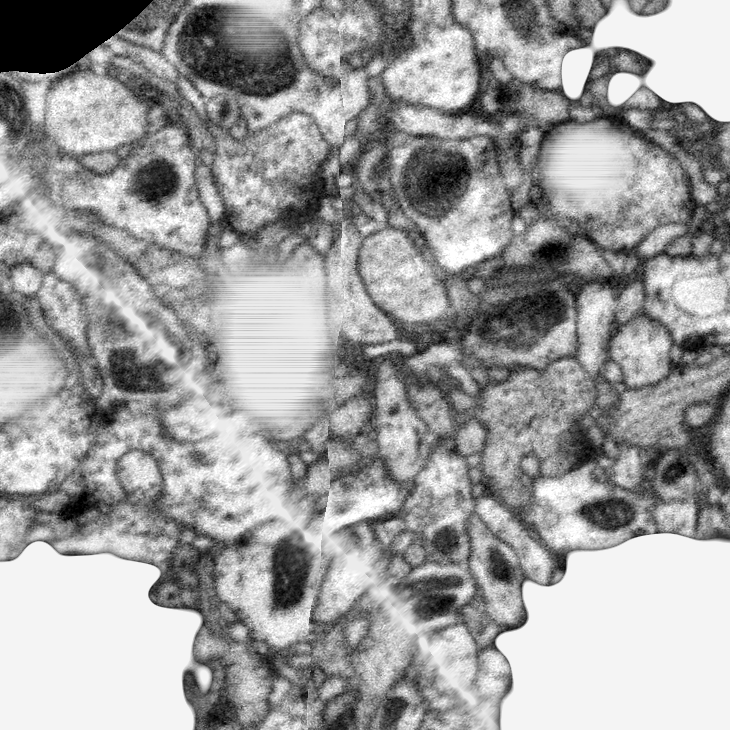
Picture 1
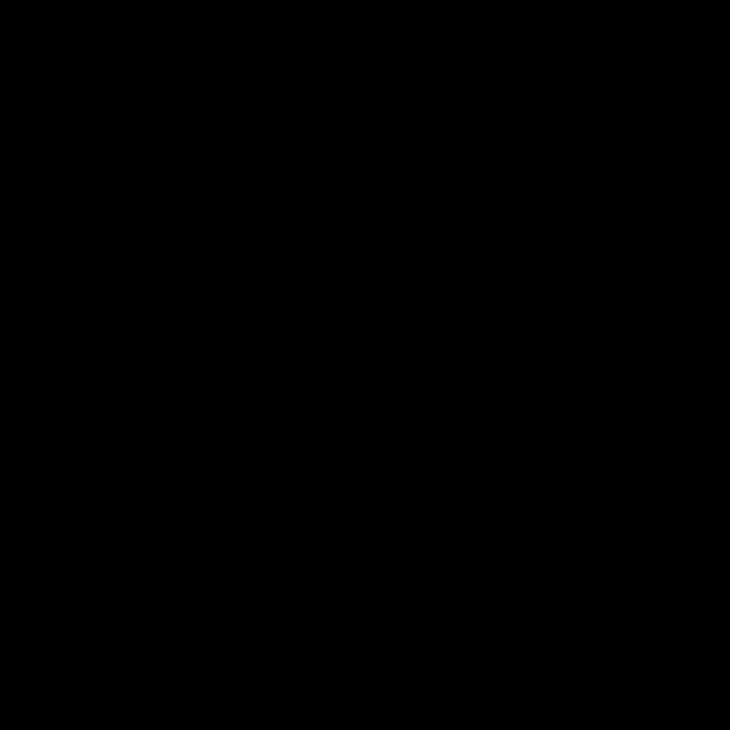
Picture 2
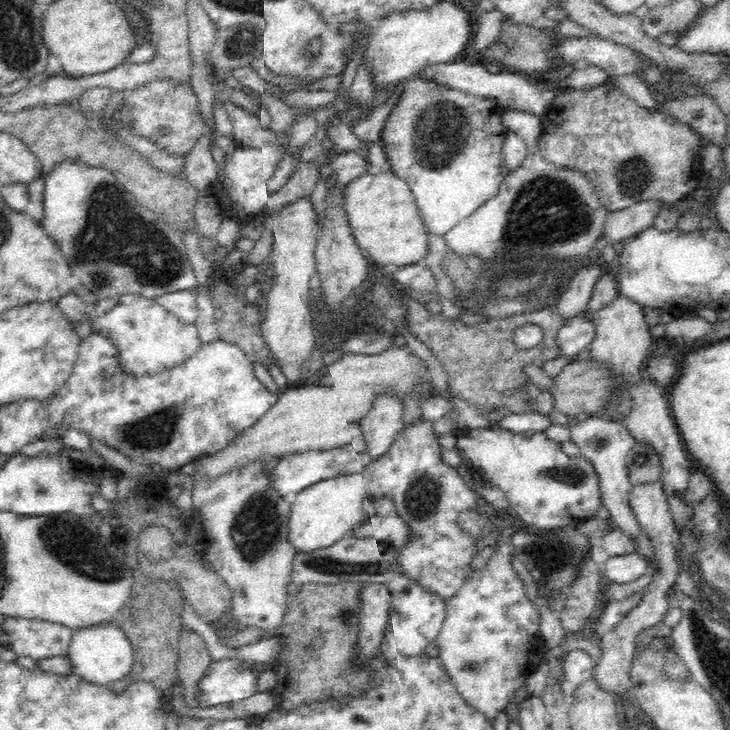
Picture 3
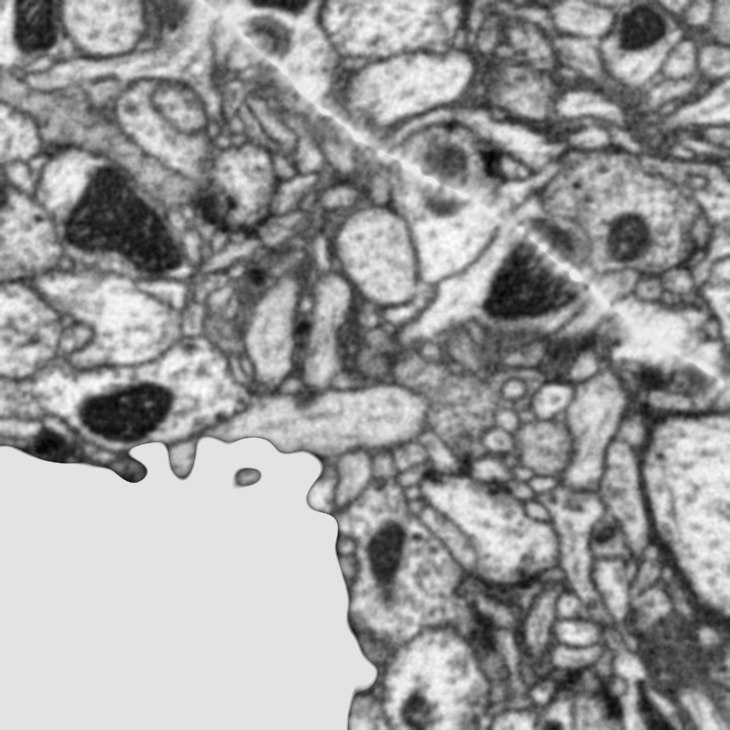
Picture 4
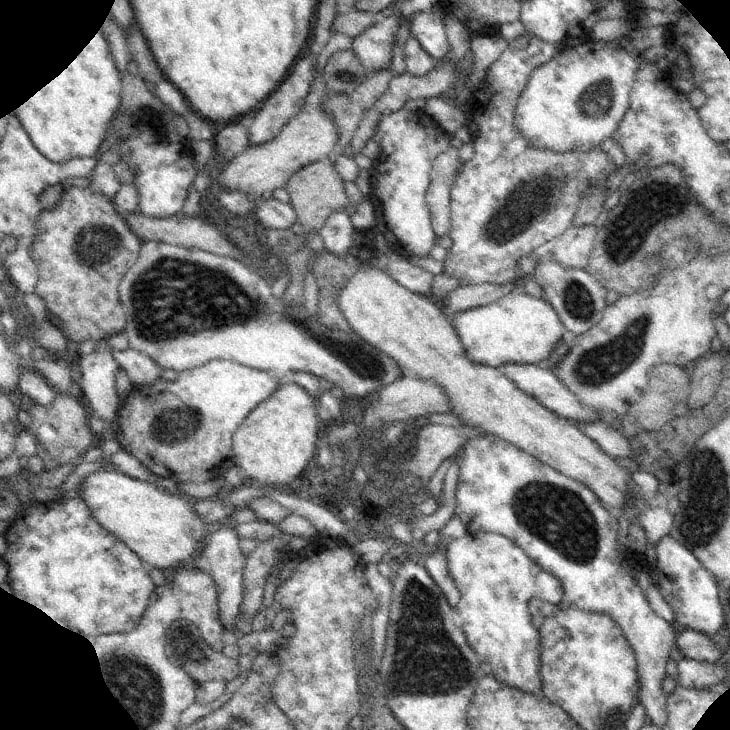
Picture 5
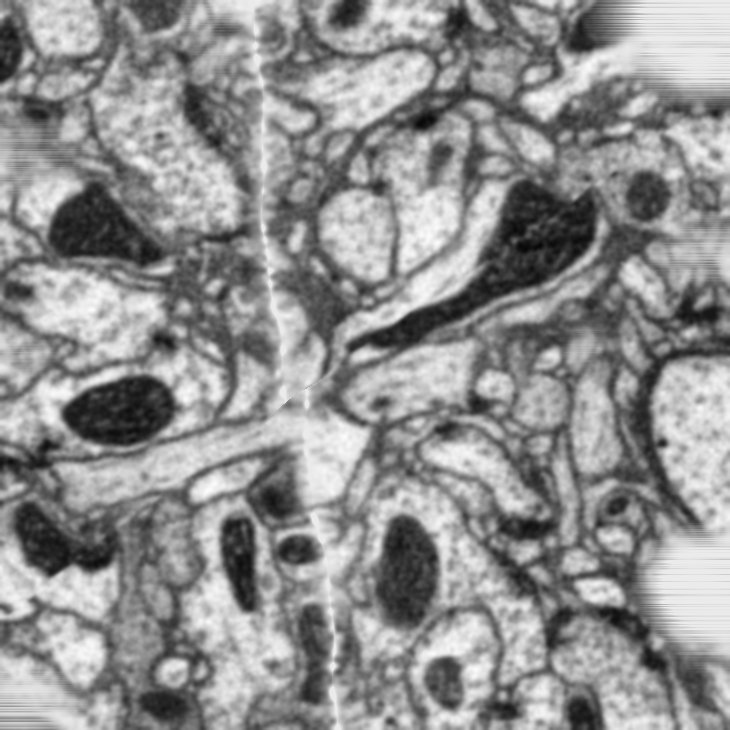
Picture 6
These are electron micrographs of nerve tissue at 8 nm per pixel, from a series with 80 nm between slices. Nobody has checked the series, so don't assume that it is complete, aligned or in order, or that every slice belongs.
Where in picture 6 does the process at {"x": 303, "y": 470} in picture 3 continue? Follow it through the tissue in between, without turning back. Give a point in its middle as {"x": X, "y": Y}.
{"x": 238, "y": 476}

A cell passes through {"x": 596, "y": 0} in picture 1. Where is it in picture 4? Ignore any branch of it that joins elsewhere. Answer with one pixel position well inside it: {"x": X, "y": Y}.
{"x": 574, "y": 16}

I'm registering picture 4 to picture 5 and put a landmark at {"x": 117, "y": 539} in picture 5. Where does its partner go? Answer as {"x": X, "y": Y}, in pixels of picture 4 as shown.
{"x": 394, "y": 61}

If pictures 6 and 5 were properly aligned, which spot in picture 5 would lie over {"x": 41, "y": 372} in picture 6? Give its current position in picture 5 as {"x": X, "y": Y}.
{"x": 578, "y": 609}

